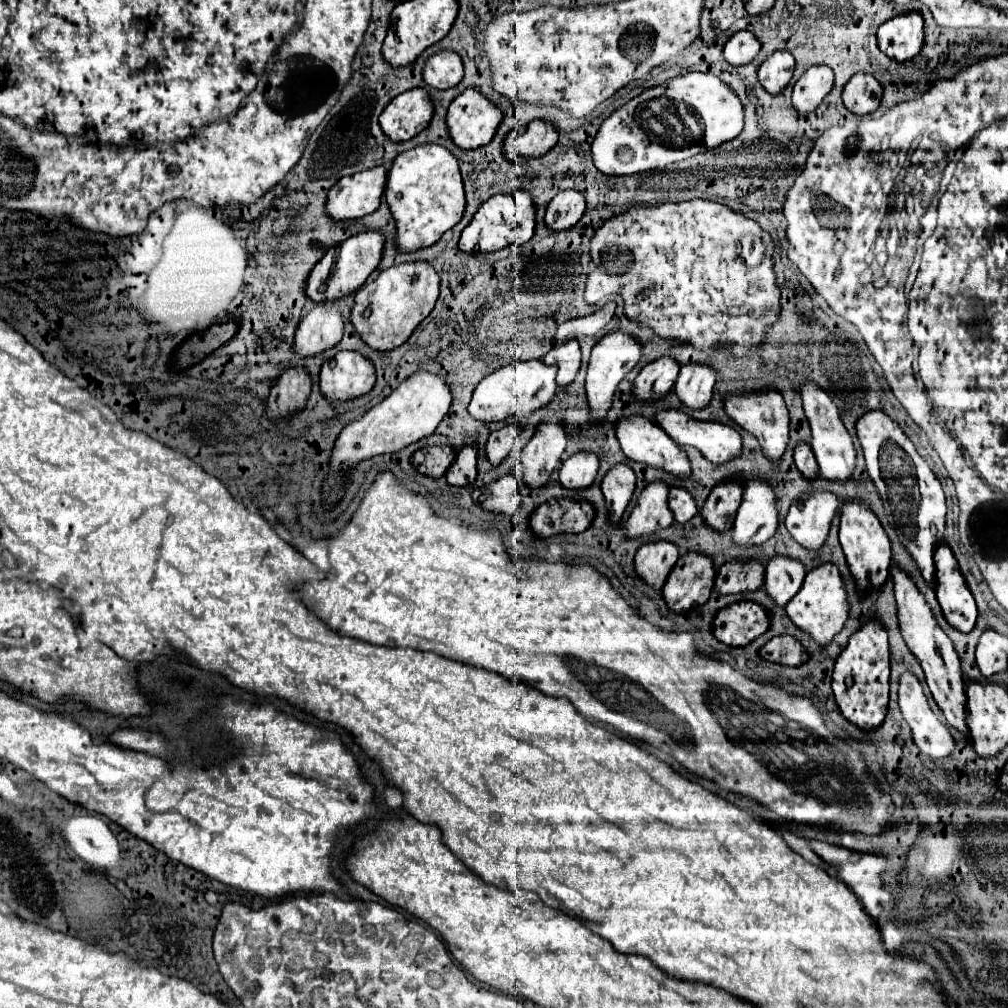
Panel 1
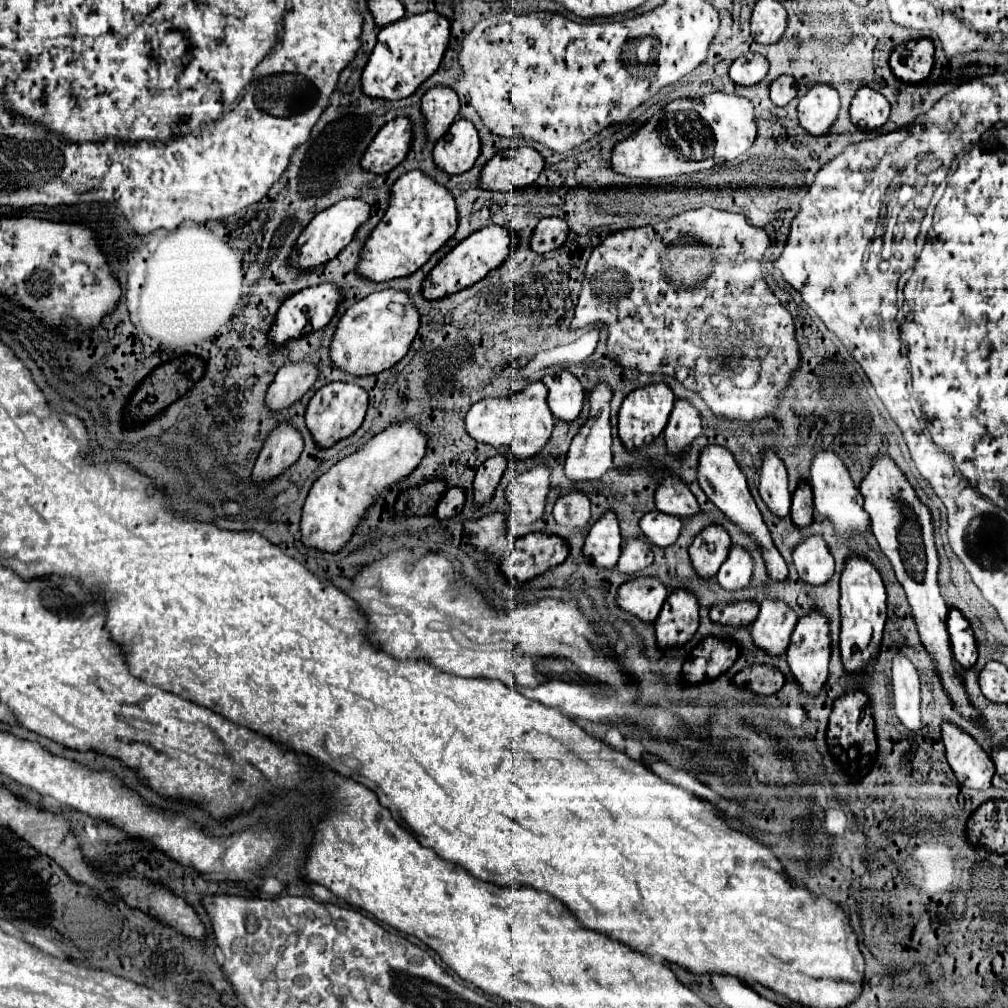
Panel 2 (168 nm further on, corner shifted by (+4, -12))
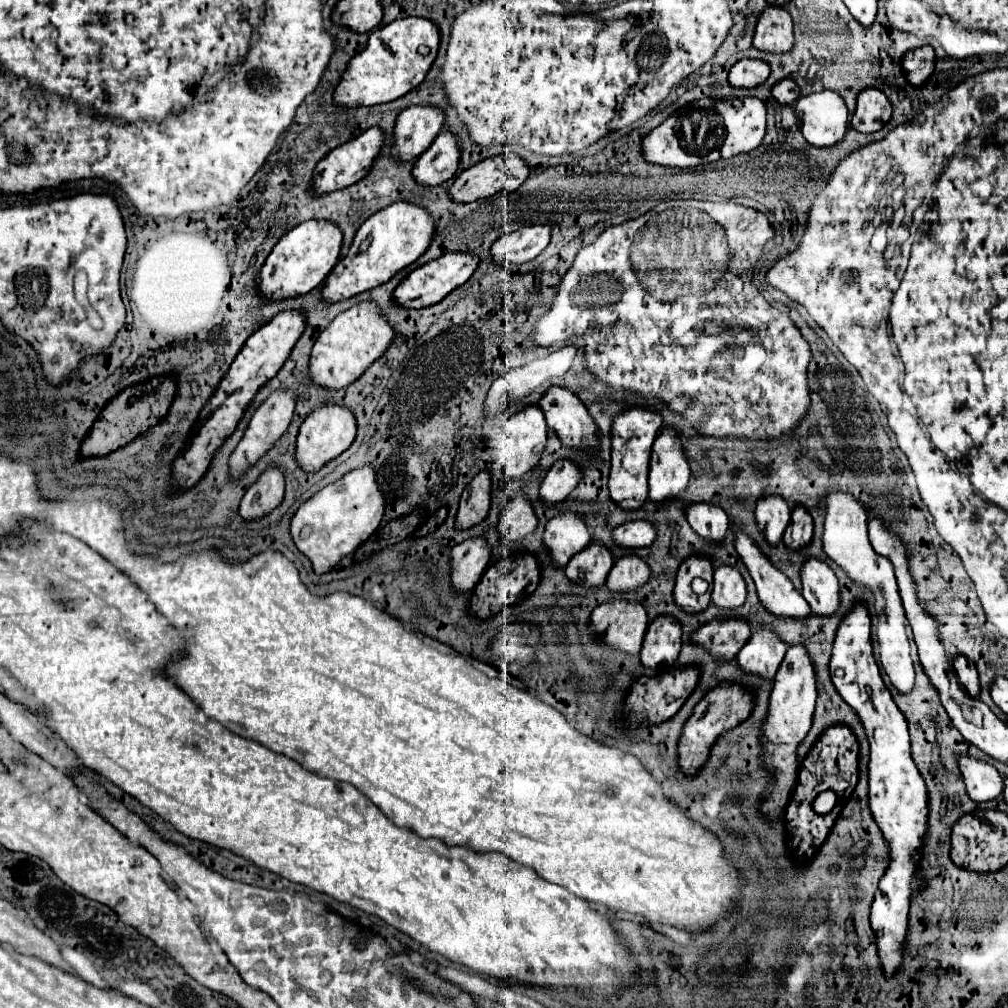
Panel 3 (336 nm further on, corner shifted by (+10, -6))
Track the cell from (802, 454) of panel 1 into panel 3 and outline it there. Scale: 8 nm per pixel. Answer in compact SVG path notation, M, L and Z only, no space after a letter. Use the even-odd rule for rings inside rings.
M795 505L791 511L791 523L783 533L783 543L789 549L799 549L811 541L813 519L803 505Z

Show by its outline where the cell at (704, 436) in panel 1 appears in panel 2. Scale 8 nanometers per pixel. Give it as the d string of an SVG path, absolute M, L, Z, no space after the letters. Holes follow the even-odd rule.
M709 445L703 449L701 453L701 459L699 459L699 485L701 489L705 491L705 495L735 523L741 527L741 533L743 535L749 535L753 539L753 543L761 549L763 553L763 561L765 561L765 569L769 573L769 577L773 581L785 581L789 571L787 571L787 563L785 559L781 557L781 553L775 549L773 545L773 539L769 535L769 529L767 525L763 523L763 517L749 493L749 487L747 487L747 481L745 481L745 475L743 471L737 467L733 455L725 449L725 447L719 447L719 445Z

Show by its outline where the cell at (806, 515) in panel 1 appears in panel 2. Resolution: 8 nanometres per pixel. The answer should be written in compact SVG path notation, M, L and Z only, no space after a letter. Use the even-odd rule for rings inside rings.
M809 537L793 551L793 563L799 577L809 585L825 585L833 577L835 561L821 537Z

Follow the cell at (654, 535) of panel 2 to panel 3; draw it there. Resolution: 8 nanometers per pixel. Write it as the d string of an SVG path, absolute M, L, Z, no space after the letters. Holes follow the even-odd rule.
M647 519L627 521L613 531L613 539L621 547L649 547L655 541L655 537L657 529L653 521Z

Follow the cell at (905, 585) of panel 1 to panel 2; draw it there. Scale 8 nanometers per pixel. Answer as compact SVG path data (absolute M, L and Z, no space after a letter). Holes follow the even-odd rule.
M943 723L943 743L947 749L947 761L961 785L987 791L993 779L993 761L991 757L957 725Z

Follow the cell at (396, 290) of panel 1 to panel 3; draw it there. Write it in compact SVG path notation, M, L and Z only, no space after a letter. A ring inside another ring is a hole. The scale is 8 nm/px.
M359 301L351 309L339 313L315 341L309 361L309 371L313 381L333 389L353 383L381 355L385 355L385 351L393 343L393 337L395 337L395 327L383 317L379 305L375 301Z

